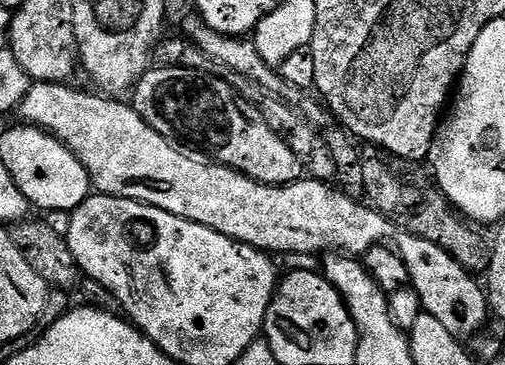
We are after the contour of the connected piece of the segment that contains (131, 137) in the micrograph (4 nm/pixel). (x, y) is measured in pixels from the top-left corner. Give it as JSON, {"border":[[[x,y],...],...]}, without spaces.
{"border":[[[35,82],[25,100],[21,100],[17,114],[18,117],[23,117],[20,119],[26,125],[46,130],[61,144],[68,146],[77,156],[77,160],[81,160],[91,177],[92,187],[98,193],[125,200],[137,200],[153,208],[161,208],[161,212],[205,224],[205,228],[213,228],[213,232],[221,232],[221,236],[229,236],[272,256],[323,256],[328,252],[338,252],[343,256],[362,256],[369,252],[369,248],[390,244],[399,253],[401,260],[405,260],[405,268],[409,268],[410,289],[419,293],[423,313],[441,320],[441,324],[445,324],[445,328],[449,328],[455,338],[474,339],[480,333],[478,330],[486,324],[487,318],[489,319],[487,291],[481,285],[480,279],[461,264],[457,264],[457,260],[453,260],[453,256],[449,256],[445,248],[433,244],[433,240],[421,240],[421,236],[405,232],[401,227],[394,226],[386,216],[378,214],[370,205],[351,199],[341,189],[321,182],[318,178],[307,176],[284,186],[270,186],[227,166],[220,166],[214,160],[190,158],[174,146],[176,143],[172,139],[149,128],[149,124],[145,124],[145,120],[141,120],[141,116],[135,111],[134,105],[127,103],[126,106],[123,100],[112,100],[102,93],[94,93],[86,94],[83,90],[74,90],[71,84],[62,82]]]}

